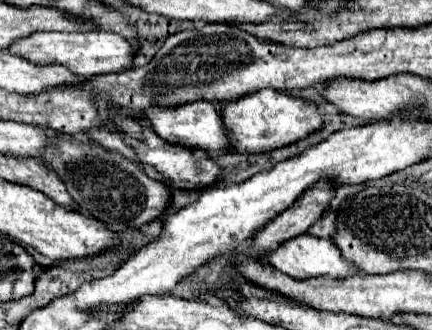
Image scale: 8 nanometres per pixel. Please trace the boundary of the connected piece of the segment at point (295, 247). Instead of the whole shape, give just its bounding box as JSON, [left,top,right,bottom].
[264,232,360,278]

